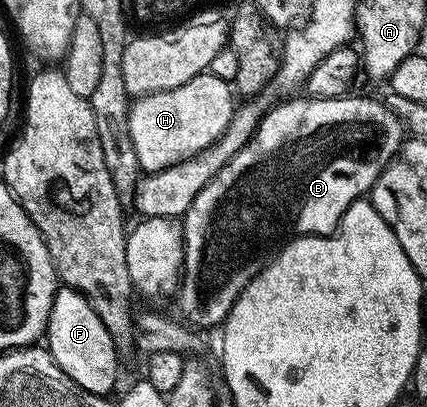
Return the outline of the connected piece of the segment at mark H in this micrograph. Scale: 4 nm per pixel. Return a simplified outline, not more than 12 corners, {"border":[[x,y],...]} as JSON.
{"border":[[205,70],[139,97],[128,121],[145,173],[210,148],[232,120]]}

